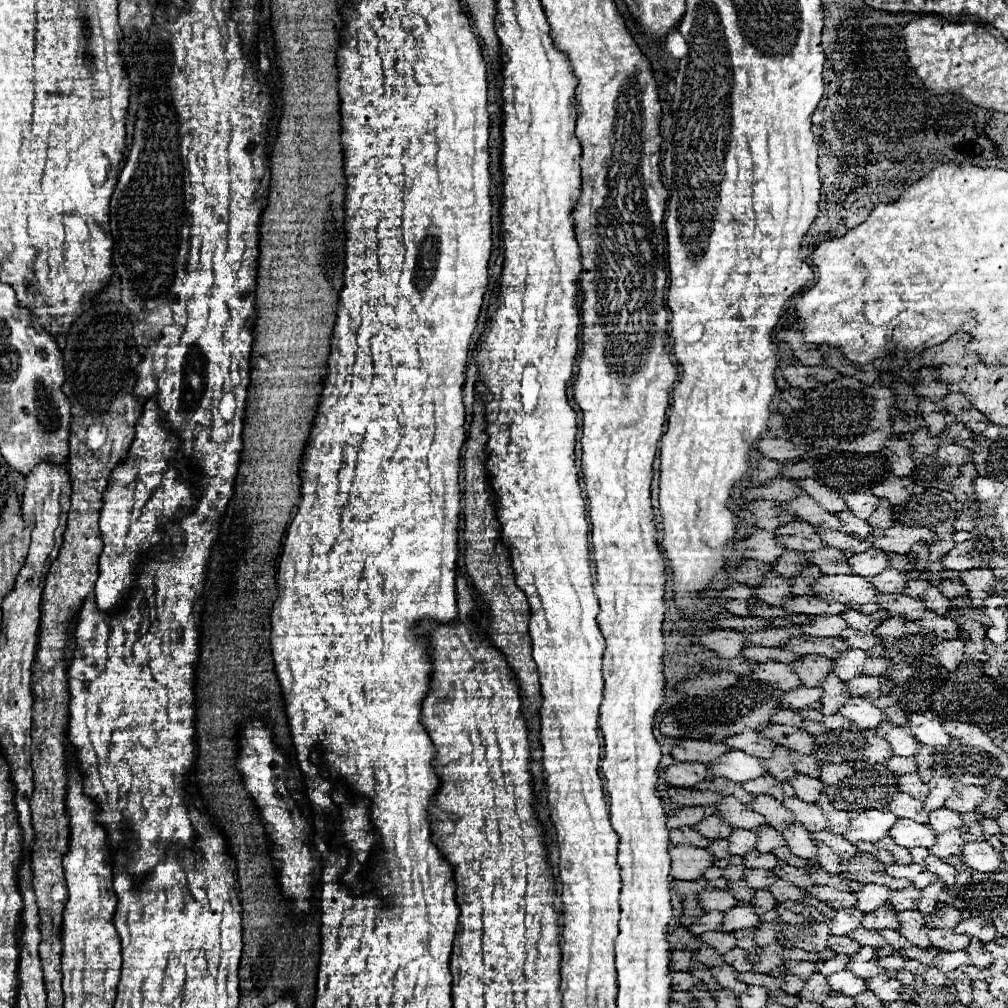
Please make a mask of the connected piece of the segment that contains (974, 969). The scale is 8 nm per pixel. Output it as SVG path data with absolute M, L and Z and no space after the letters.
M961 966L960 969L964 970L972 980L986 980L986 982L992 980L990 970L982 970L982 968L978 968L978 966Z

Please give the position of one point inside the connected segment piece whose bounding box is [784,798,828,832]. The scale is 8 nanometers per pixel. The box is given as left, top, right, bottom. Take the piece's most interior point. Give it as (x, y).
(807, 813)

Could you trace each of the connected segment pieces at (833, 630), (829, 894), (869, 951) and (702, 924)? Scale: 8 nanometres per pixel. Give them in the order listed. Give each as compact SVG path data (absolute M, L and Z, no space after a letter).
M818 616L810 624L802 626L802 632L808 636L840 636L848 628L842 616Z
M810 886L806 888L806 892L810 892L812 896L816 896L818 900L826 902L832 908L854 908L858 902L852 892L842 892L830 886Z
M864 946L860 952L856 952L846 968L852 970L854 974L862 976L862 978L872 978L872 976L878 976L878 974L886 972L886 970L878 964L876 948L872 948L872 946Z
M708 912L702 918L698 918L690 926L690 930L694 934L702 934L702 932L708 932L708 930L718 930L722 926L722 920L724 920L724 914L722 912Z

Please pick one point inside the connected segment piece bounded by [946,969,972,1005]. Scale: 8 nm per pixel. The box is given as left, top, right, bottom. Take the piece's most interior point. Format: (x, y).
(963, 984)

